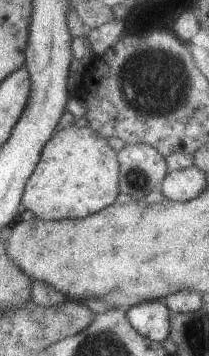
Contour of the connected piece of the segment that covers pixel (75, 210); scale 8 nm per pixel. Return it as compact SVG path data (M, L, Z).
M85 126L56 131L41 152L37 167L29 176L22 205L25 215L42 220L84 218L115 203L120 193L120 163L108 139Z

